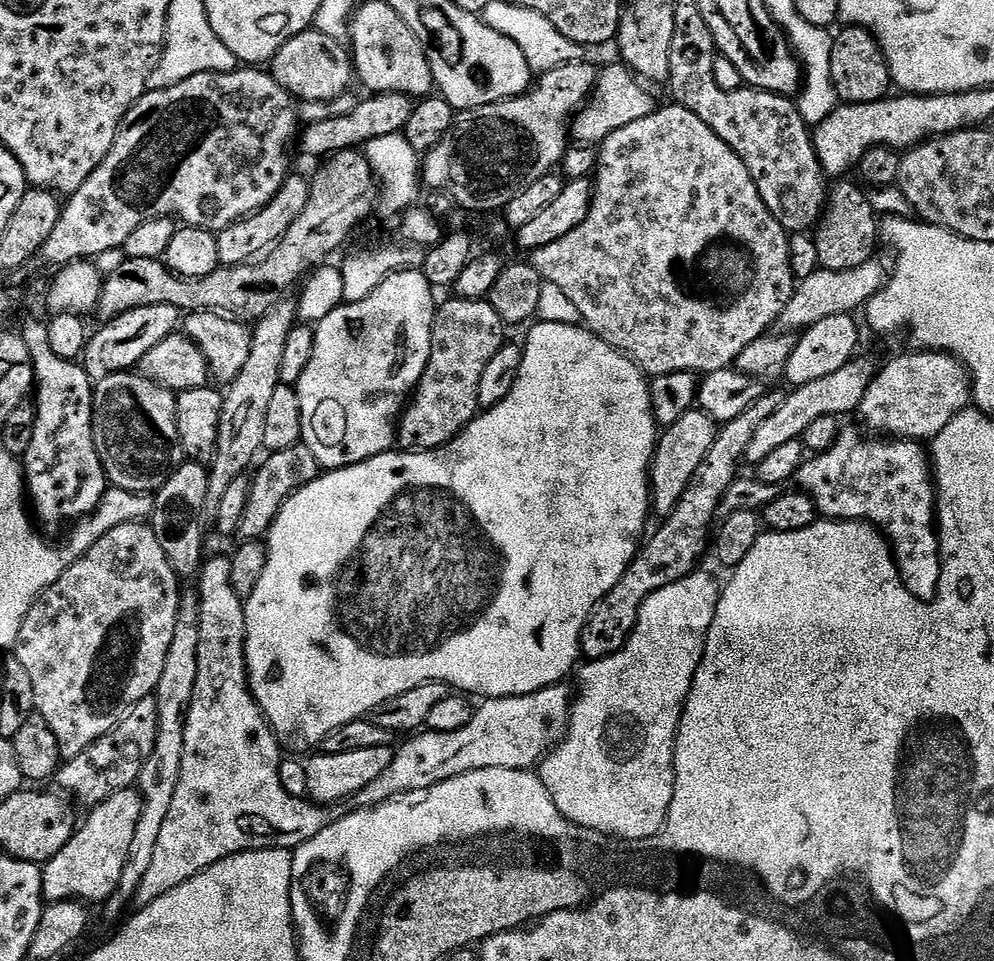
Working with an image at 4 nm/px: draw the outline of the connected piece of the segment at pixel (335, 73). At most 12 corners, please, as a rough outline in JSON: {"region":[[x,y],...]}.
{"region":[[298,34],[270,61],[305,104],[339,100],[354,84],[341,41]]}

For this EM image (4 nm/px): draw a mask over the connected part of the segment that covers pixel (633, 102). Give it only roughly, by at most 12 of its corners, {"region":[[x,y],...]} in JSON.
{"region":[[623,63],[599,75],[570,132],[599,146],[656,111],[657,101]]}

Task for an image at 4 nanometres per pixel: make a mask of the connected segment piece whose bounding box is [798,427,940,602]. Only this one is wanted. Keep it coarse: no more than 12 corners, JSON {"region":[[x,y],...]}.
{"region":[[846,429],[805,459],[821,517],[863,520],[906,590],[940,591],[929,453]]}

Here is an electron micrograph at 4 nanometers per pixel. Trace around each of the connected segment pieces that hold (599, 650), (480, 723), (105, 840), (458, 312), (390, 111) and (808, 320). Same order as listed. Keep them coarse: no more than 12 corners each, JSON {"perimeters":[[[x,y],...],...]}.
{"perimeters":[[[769,391],[719,429],[684,499],[597,604],[580,647],[622,651],[654,590],[697,571]],[[562,682],[489,697],[424,730],[360,791],[364,808],[474,770],[529,771],[567,735]],[[136,790],[91,809],[43,865],[44,900],[111,901],[133,859]],[[487,299],[439,305],[398,421],[405,452],[443,449],[481,411],[506,343]],[[381,92],[309,123],[298,148],[331,158],[403,133],[413,97]],[[873,258],[801,279],[783,323],[807,330],[863,309],[886,283]]]}

